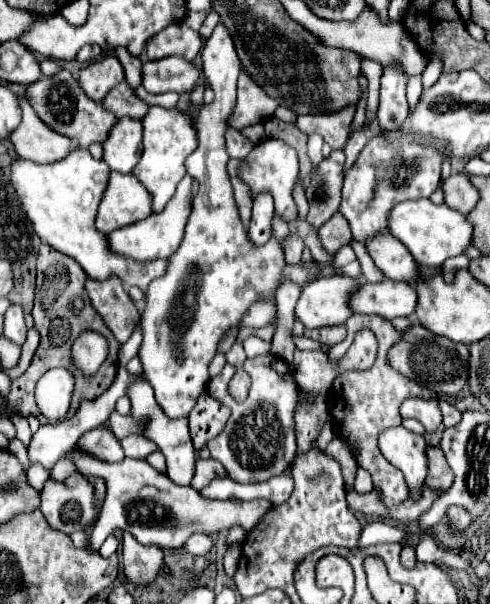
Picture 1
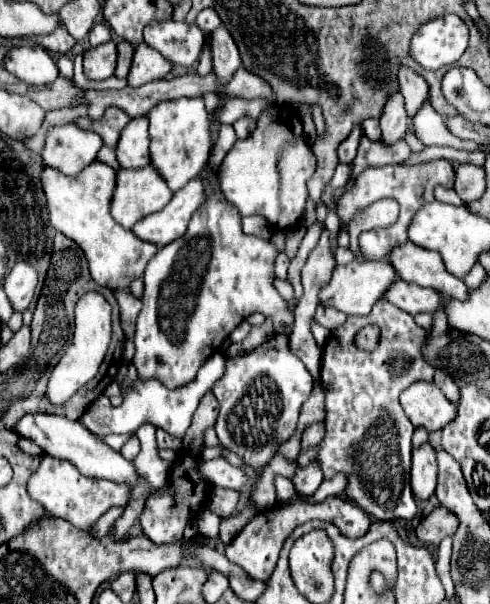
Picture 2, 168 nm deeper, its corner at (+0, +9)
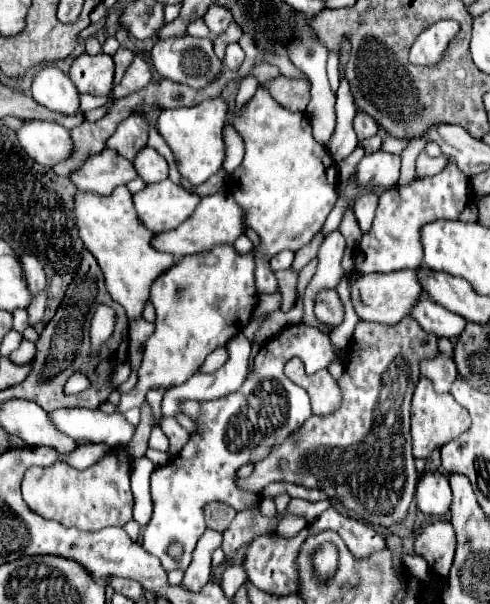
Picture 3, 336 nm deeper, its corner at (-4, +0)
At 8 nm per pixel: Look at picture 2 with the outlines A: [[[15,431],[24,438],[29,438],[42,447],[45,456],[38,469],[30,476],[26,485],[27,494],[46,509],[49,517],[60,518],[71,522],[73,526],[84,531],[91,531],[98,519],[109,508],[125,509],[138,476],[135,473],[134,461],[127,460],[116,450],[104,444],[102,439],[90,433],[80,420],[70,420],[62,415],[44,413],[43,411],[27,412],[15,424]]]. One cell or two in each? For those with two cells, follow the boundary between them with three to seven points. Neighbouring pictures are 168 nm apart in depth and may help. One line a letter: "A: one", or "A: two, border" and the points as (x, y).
A: two, border (45, 454), (49, 453), (69, 461), (86, 476), (125, 482), (131, 488)

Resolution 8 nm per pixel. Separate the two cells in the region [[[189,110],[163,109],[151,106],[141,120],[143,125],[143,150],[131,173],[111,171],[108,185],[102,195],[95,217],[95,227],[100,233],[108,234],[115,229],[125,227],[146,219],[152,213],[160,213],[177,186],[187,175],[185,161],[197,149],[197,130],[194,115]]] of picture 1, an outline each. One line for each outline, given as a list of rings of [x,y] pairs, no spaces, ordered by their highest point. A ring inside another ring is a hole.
[[[151,106],[141,120],[143,125],[143,150],[138,162],[133,167],[132,175],[149,194],[152,213],[160,213],[170,198],[174,196],[177,186],[187,175],[185,161],[197,149],[197,130],[194,115],[189,110],[163,109]]]
[[[111,171],[95,217],[95,227],[108,234],[152,214],[149,194],[131,173]]]

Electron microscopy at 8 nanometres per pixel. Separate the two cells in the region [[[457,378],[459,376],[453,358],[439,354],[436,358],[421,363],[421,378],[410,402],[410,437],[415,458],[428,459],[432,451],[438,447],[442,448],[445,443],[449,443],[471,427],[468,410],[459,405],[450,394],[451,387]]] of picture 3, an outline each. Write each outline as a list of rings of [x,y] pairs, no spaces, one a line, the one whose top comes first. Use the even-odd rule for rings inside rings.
[[[441,354],[421,363],[421,376],[431,380],[433,389],[438,394],[450,394],[452,385],[459,378],[453,358]]]
[[[421,376],[412,398],[411,413],[411,443],[415,458],[429,458],[432,451],[442,448],[445,443],[458,437],[471,427],[471,418],[465,407],[459,405],[451,394],[438,394],[434,391],[429,378]]]

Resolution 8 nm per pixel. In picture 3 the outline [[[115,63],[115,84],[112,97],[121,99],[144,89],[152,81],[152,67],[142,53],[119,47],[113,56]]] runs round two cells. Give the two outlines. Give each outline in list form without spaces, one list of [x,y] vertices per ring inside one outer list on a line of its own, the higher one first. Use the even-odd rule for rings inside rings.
[[[121,46],[118,51],[116,51],[116,54],[113,56],[115,63],[115,84],[121,83],[122,78],[124,78],[124,75],[126,74],[126,70],[128,70],[128,67],[132,64],[137,53],[138,52],[135,52],[134,50],[123,48]]]
[[[142,53],[135,55],[132,64],[126,70],[126,74],[120,84],[114,84],[112,88],[112,97],[121,99],[132,93],[144,89],[152,81],[152,67],[143,57]]]

